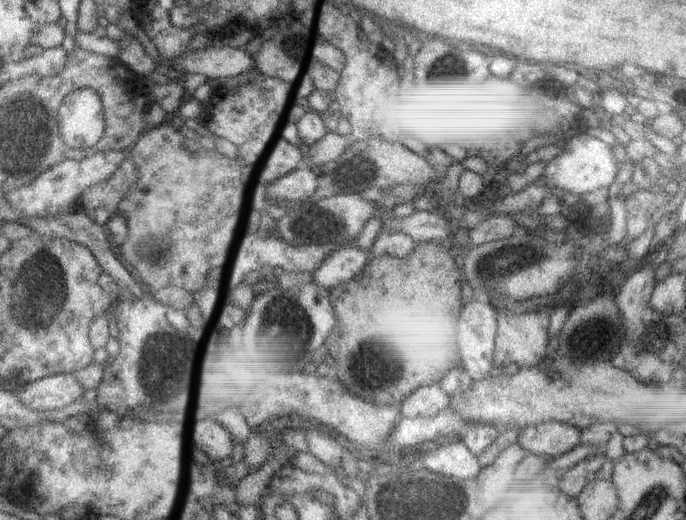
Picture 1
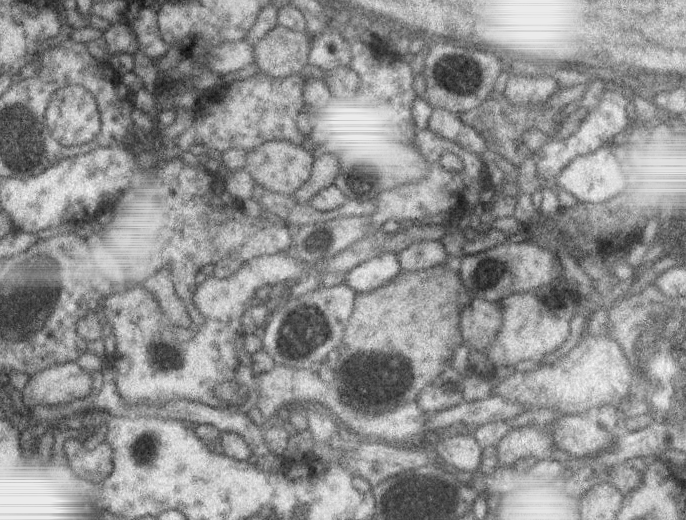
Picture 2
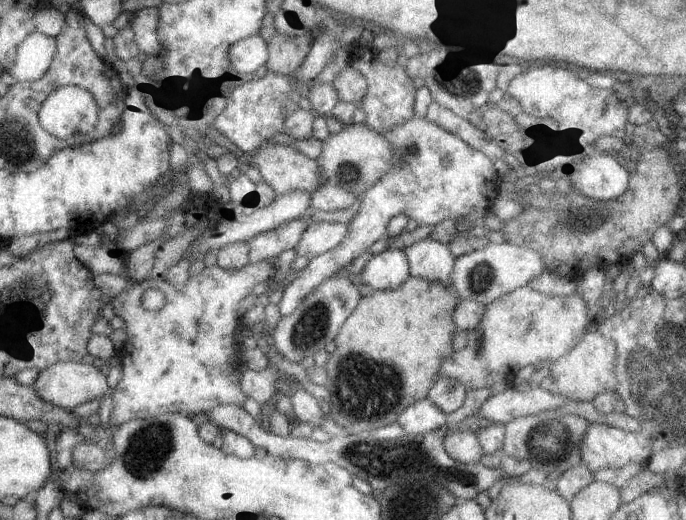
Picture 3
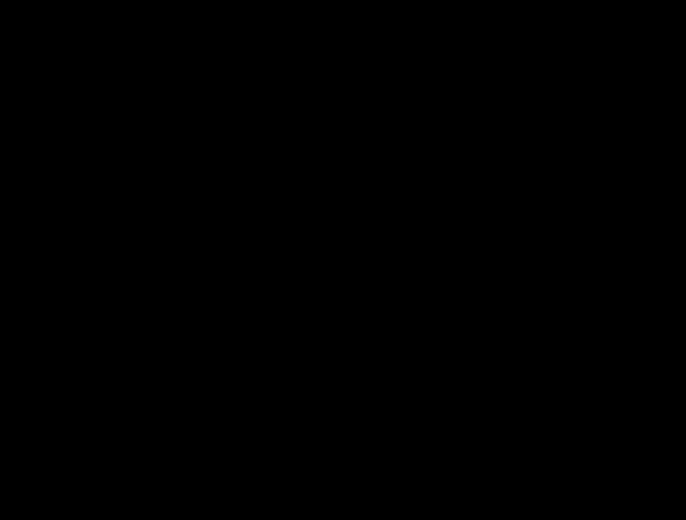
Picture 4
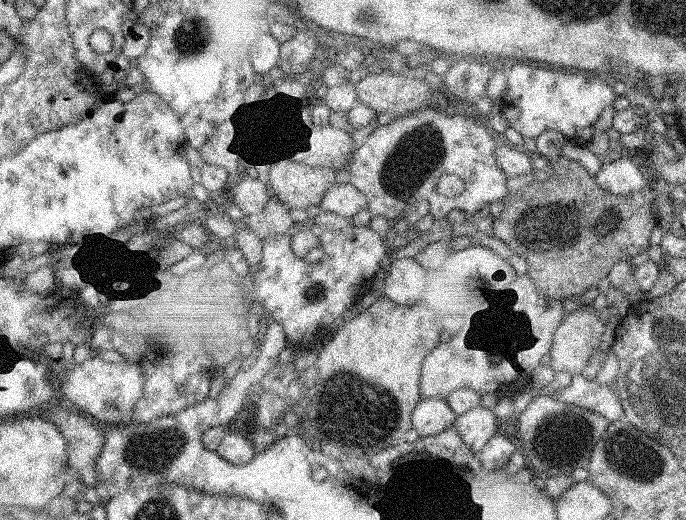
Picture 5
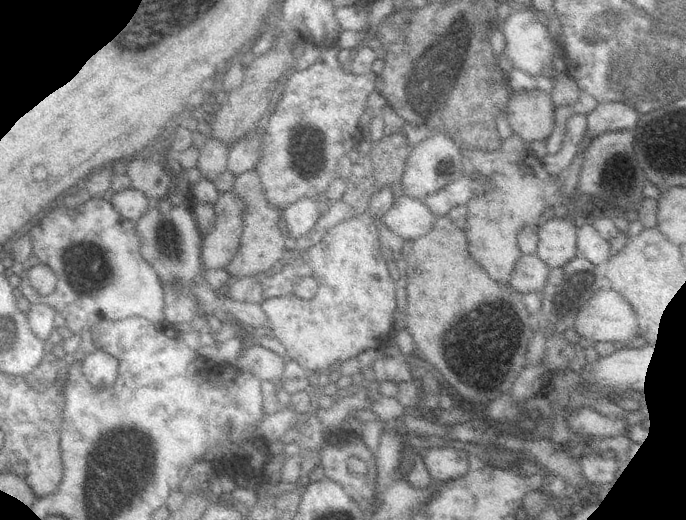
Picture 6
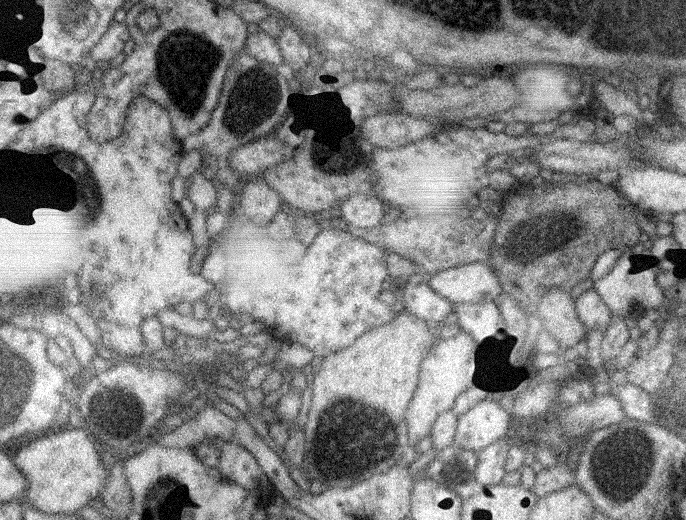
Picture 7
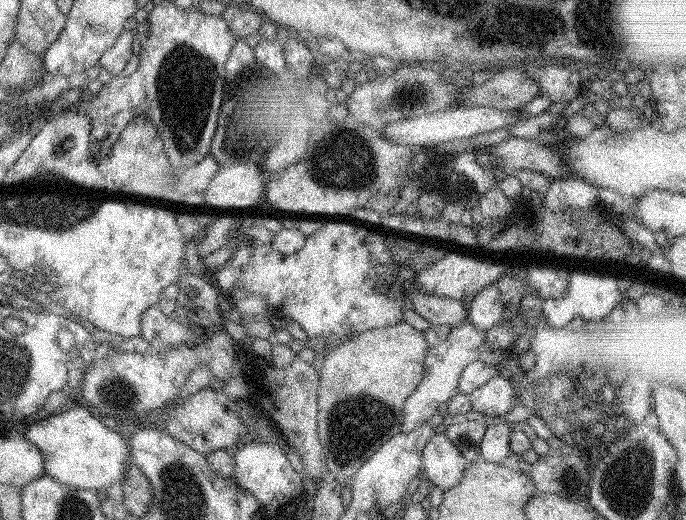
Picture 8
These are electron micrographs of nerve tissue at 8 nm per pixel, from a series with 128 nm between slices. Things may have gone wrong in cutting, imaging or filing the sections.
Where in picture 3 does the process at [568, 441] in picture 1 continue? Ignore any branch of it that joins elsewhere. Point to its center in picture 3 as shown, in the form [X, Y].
[602, 445]

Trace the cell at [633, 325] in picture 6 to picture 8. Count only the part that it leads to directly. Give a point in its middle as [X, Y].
[441, 461]

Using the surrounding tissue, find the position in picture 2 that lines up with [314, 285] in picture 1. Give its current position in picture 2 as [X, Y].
[330, 292]

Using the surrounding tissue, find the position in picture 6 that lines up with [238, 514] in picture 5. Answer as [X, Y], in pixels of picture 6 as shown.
[491, 491]

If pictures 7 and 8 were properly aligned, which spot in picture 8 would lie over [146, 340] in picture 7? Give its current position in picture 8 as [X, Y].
[143, 322]

